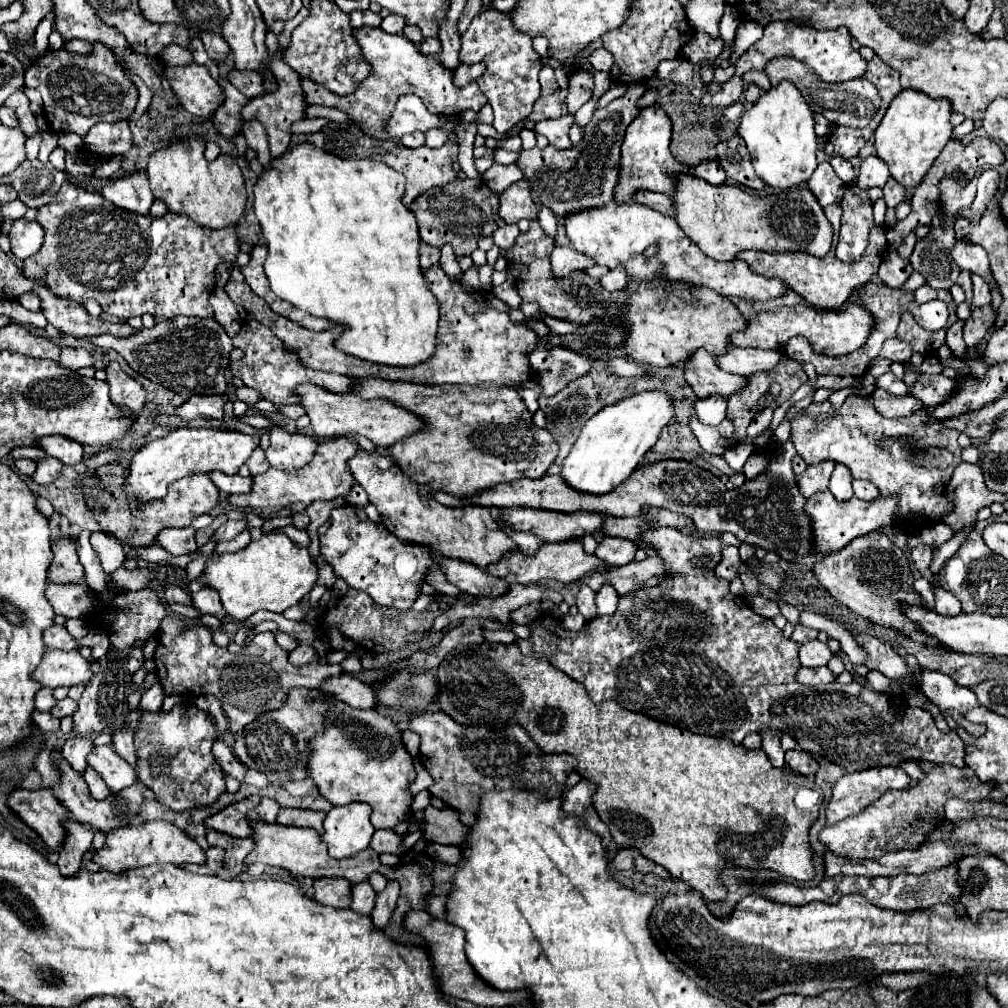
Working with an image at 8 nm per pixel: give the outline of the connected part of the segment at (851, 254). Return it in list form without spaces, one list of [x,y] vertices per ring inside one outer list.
[[[848,186],[842,206],[842,228],[836,246],[836,256],[842,262],[856,262],[868,246],[868,232],[874,224],[872,202],[866,190],[858,186]]]

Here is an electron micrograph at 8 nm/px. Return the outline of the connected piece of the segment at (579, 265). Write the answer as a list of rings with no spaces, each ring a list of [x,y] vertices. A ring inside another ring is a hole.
[[[554,248],[552,252],[552,272],[556,278],[566,278],[574,270],[586,270],[594,262],[588,260],[588,256],[576,252],[574,248]]]

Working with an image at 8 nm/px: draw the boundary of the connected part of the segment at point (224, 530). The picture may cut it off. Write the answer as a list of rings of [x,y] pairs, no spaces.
[[[228,520],[224,526],[220,526],[210,540],[214,542],[228,542],[228,540],[234,540],[234,536],[238,536],[242,530],[246,530],[246,522],[234,522],[234,520]]]

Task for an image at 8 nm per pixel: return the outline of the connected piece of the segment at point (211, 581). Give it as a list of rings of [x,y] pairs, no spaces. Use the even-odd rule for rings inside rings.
[[[284,532],[264,534],[252,540],[244,550],[234,554],[220,554],[206,562],[204,586],[218,590],[226,614],[236,620],[246,620],[256,610],[284,612],[306,598],[318,580],[318,568],[308,548],[294,544]]]

